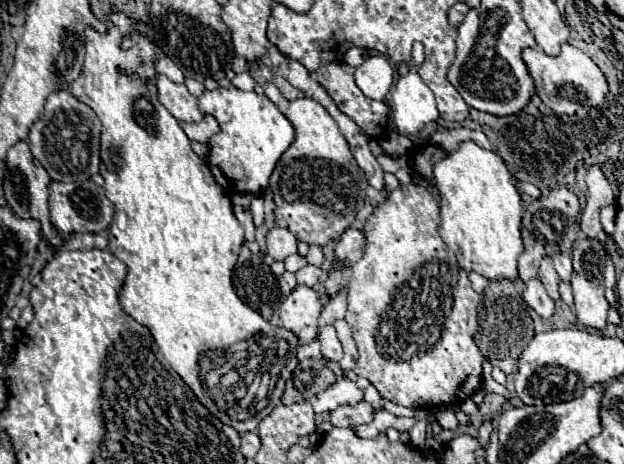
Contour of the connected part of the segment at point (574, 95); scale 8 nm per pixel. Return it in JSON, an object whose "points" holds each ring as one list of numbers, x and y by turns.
{"points":[[565,43,561,45,561,53,555,57,543,53,543,49,539,47,525,47,521,57,529,69,539,99,549,109,555,109,555,113,573,115,579,107,597,107,603,103,607,95,607,81,601,69,577,47]]}

